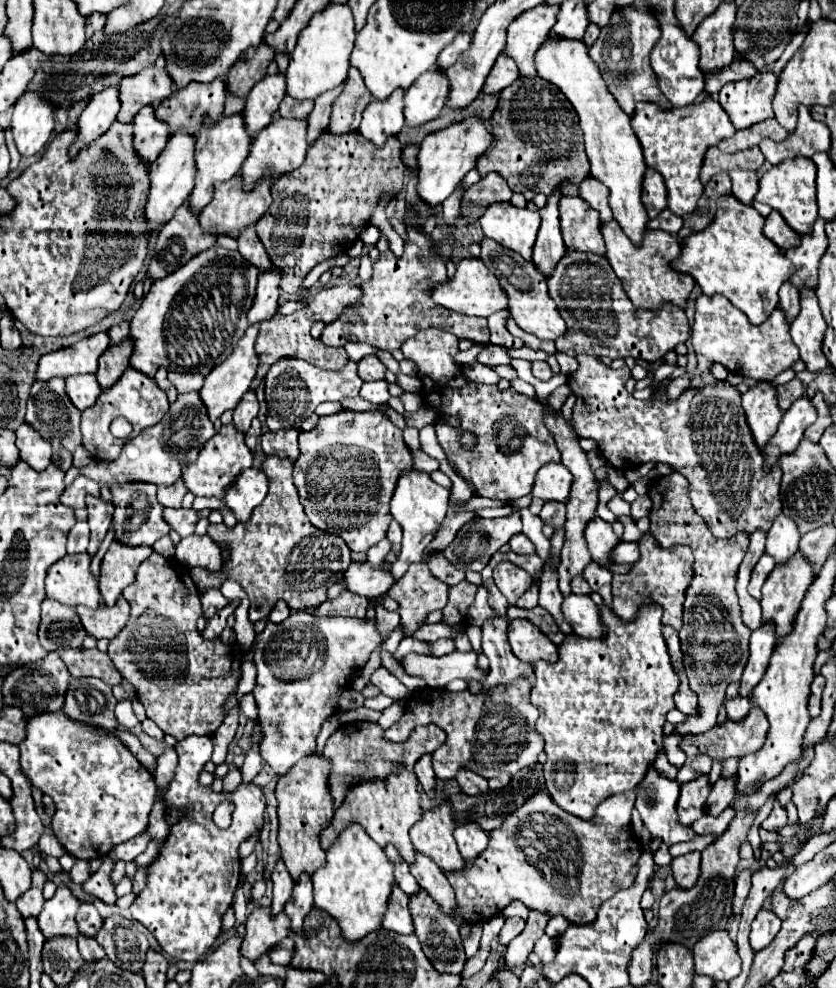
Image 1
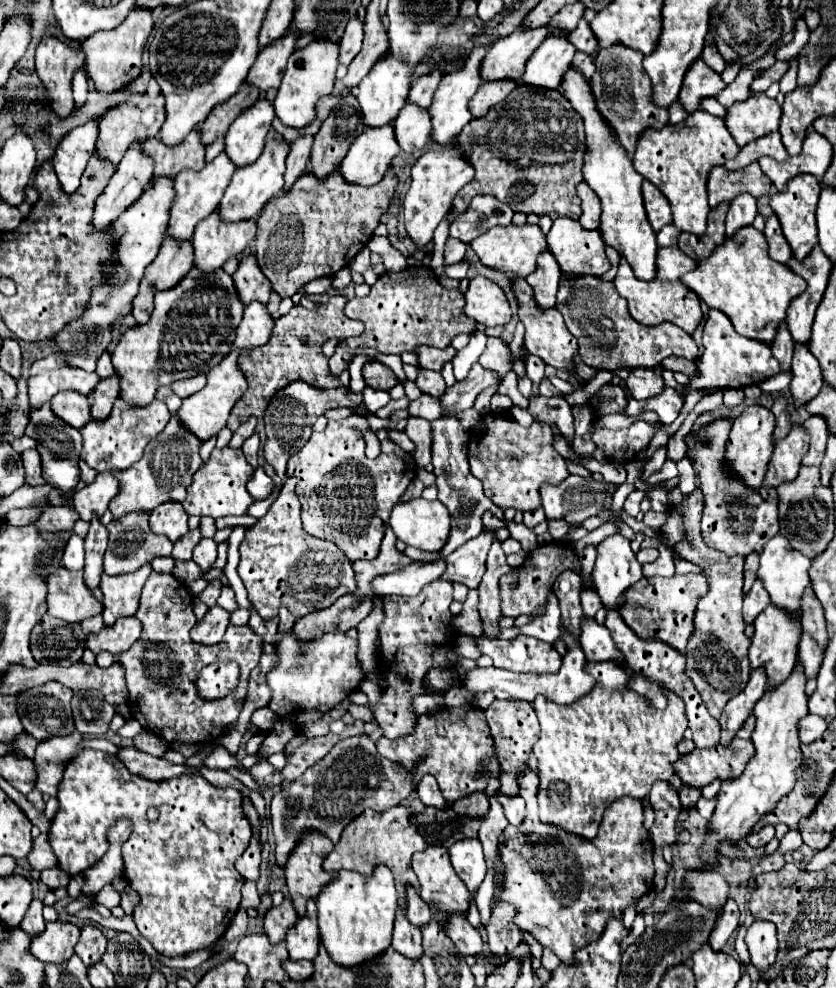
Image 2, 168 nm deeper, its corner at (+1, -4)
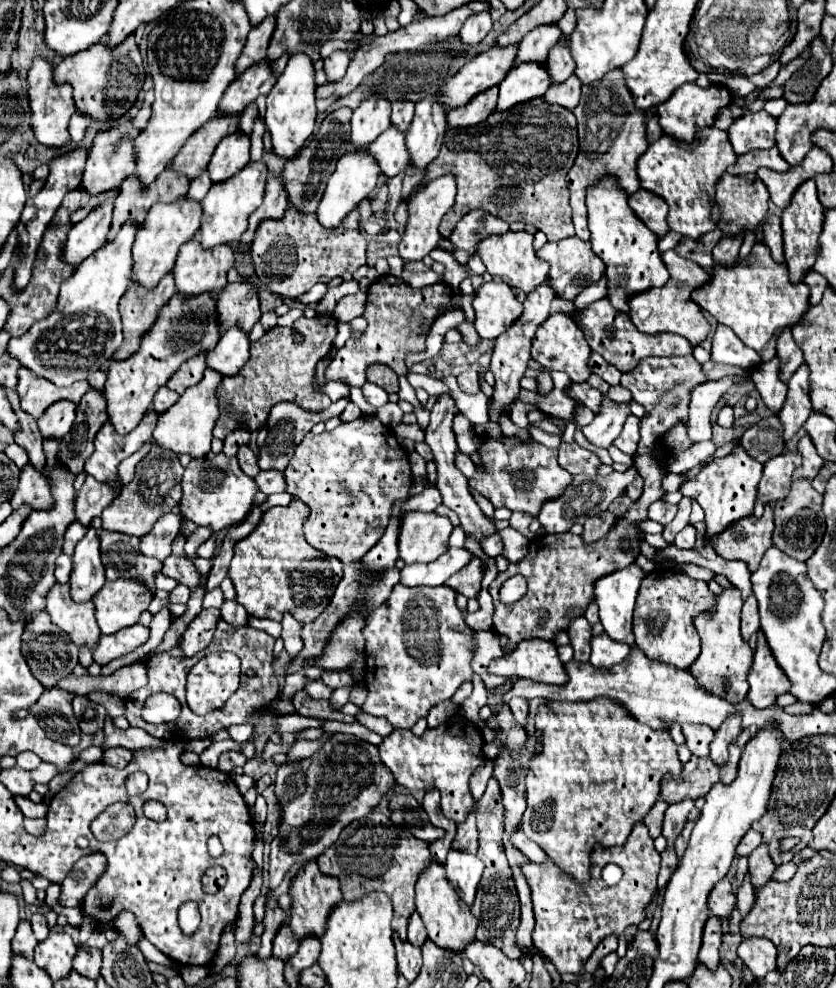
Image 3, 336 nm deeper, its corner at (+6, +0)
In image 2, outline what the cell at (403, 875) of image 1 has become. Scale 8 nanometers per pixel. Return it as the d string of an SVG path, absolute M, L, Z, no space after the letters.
M408 887L408 913L406 913L406 917L418 929L422 929L432 919L428 905L420 899L420 895L412 887Z

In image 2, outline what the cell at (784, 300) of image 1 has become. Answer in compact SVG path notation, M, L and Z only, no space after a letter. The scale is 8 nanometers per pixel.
M782 323L782 327L778 329L778 335L772 343L772 355L776 355L776 359L780 363L780 371L790 371L792 353L794 353L794 341L790 337L790 331L786 329L786 323Z

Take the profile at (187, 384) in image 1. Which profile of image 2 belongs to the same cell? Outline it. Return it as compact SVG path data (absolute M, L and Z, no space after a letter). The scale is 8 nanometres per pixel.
M198 375L198 377L192 377L192 379L176 381L176 383L172 383L170 387L172 387L172 391L174 391L178 397L186 399L186 397L190 397L192 393L200 391L204 385L206 385L206 377L204 377L204 375Z

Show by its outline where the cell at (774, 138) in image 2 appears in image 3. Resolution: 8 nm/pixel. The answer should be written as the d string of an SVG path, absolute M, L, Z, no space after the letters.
M777 147L753 149L745 155L737 155L737 161L727 169L727 173L747 175L747 173L755 173L759 167L769 167L773 171L787 171L789 163L779 155Z

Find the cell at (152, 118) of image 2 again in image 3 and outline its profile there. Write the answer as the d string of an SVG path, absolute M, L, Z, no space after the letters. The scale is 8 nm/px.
M107 129L107 131L97 131L93 147L89 151L87 157L87 165L85 165L85 173L83 173L83 187L91 193L99 193L99 191L107 191L107 189L117 189L119 183L135 173L135 163L137 163L137 155L135 155L135 137L139 135L139 129L133 129L131 133L123 133L121 129Z

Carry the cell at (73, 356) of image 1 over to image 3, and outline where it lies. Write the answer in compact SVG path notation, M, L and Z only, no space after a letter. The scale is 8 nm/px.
M21 367L17 371L19 383L17 383L17 393L21 399L21 409L29 415L33 415L35 419L39 419L39 415L55 401L59 399L69 399L73 403L79 403L79 399L83 397L83 393L89 389L87 379L73 383L71 387L57 387L55 383L41 379L39 375L35 375L33 371L29 371L27 367Z

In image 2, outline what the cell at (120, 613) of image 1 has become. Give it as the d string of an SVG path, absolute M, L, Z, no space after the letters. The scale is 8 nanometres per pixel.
M136 617L118 619L116 627L104 627L98 635L90 635L86 641L86 647L96 655L100 651L108 651L118 659L118 655L128 651L132 643L140 639L140 635L142 635L142 627Z

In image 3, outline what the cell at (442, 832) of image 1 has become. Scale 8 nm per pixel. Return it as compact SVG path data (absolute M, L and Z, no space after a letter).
M431 861L419 875L417 881L417 913L421 915L429 939L439 943L441 947L461 951L471 939L475 939L477 919L471 915L469 907L459 899L455 887L449 883L445 875L445 867L437 861Z

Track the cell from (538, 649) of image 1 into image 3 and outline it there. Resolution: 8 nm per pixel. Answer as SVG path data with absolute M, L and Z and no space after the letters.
M523 639L515 649L493 659L489 671L501 677L523 677L539 683L563 685L567 683L567 673L557 657L557 647L545 639Z

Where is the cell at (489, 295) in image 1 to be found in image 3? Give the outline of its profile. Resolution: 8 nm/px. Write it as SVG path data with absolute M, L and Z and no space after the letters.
M489 281L483 283L475 295L473 295L473 309L475 309L475 329L481 337L485 339L497 339L503 331L507 331L507 327L511 327L511 323L523 313L523 305L515 299L513 291L509 289L507 283L503 281Z

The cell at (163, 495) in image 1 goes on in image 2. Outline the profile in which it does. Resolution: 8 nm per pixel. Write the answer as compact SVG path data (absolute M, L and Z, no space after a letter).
M174 501L156 507L148 521L150 521L150 531L154 535L164 535L172 543L176 543L176 539L180 539L180 535L186 535L188 531L188 515L184 513L182 505Z

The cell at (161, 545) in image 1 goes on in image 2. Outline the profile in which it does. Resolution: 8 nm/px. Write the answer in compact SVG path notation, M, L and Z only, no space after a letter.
M162 557L152 561L152 571L154 573L172 573L174 569L174 559L172 557Z

